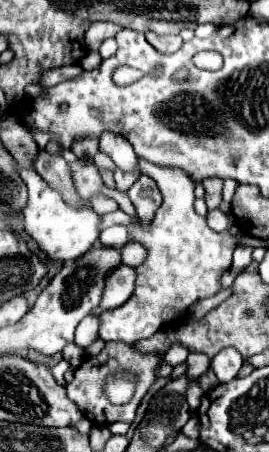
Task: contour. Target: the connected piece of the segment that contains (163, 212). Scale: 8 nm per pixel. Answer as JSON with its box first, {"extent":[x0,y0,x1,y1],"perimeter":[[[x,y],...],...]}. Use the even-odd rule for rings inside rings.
{"extent":[98,163,244,343],"perimeter":[[[142,163],[142,171],[160,185],[160,193],[164,197],[152,223],[140,225],[138,219],[132,221],[132,217],[122,211],[102,217],[100,223],[100,227],[126,225],[132,239],[148,253],[144,263],[136,267],[136,287],[130,299],[100,315],[98,335],[104,341],[134,343],[138,339],[152,337],[160,327],[186,315],[192,303],[218,293],[220,279],[232,265],[232,251],[244,237],[242,231],[232,236],[227,231],[212,231],[206,225],[206,219],[194,211],[194,183],[182,169],[158,169],[156,165]]]}

